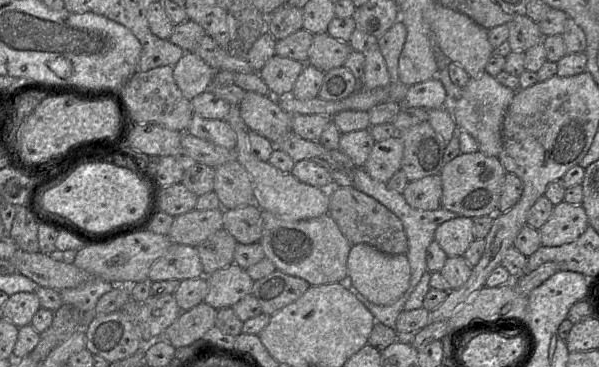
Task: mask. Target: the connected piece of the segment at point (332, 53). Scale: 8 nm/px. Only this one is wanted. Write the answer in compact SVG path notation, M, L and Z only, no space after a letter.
M327 32L315 34L309 49L308 63L327 72L344 66L352 48L347 41L340 41Z

